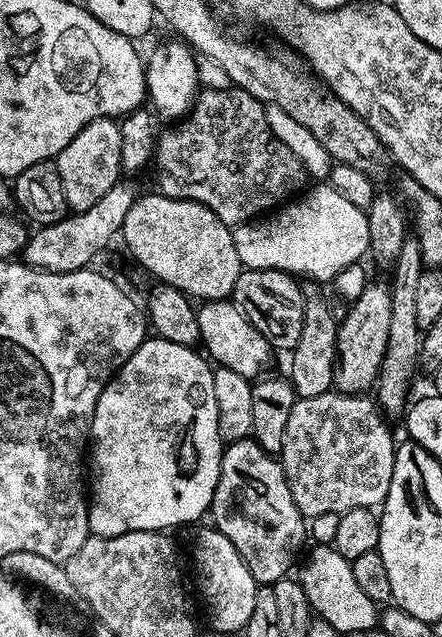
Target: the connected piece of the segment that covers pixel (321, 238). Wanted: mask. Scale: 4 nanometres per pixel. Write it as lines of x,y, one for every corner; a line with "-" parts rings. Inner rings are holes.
330,184
313,186
302,195
304,198
299,203
295,203
295,200
288,201
286,204
232,229
233,244
236,245
237,256
240,257
240,264
243,268
284,270
289,275
304,274
302,276
304,279
326,284
335,279
337,272
356,265
360,261
359,257
362,254
364,257
370,251
369,224
365,211
357,208
357,204
345,200
345,196
341,196
341,192
334,190

